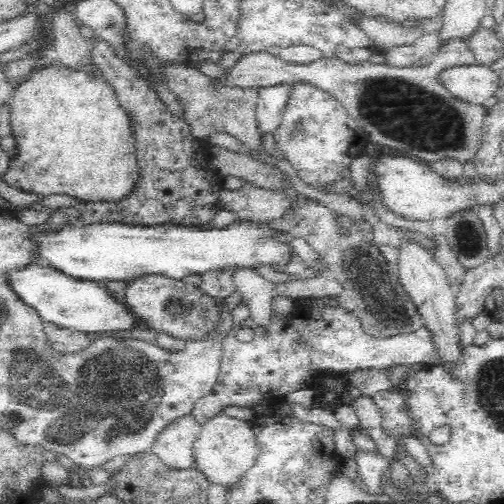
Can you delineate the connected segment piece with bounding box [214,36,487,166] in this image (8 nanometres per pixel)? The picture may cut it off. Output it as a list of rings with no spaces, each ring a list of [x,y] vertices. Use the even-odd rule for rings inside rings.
[[[452,36],[429,59],[430,63],[424,67],[392,67],[370,62],[350,65],[342,60],[322,57],[311,64],[296,64],[284,61],[278,54],[273,55],[266,50],[242,55],[229,69],[230,74],[226,78],[214,82],[240,89],[310,84],[342,104],[372,143],[390,146],[403,156],[419,162],[452,159],[464,166],[473,160],[482,144],[483,119],[487,109],[450,95],[439,83],[439,73],[450,68],[477,65],[470,51],[469,39]]]

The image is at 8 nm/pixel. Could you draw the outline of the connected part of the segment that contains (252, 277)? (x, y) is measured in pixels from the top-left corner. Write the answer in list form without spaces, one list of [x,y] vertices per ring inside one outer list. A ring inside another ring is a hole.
[[[235,267],[235,272],[232,272],[232,268],[229,270],[230,273],[233,273],[232,280],[234,281],[234,285],[236,285],[236,291],[240,292],[244,304],[246,304],[248,310],[250,310],[249,317],[252,319],[252,322],[254,322],[255,326],[262,327],[262,332],[265,334],[266,338],[265,330],[271,323],[271,318],[274,314],[274,311],[272,310],[272,298],[275,296],[275,284],[262,277],[254,267]]]

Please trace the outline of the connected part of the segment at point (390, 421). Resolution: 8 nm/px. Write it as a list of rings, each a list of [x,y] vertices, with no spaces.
[[[396,388],[384,389],[373,396],[373,401],[380,409],[382,417],[381,427],[384,432],[393,437],[397,442],[396,452],[405,452],[401,437],[410,437],[410,419],[406,417],[402,394]]]

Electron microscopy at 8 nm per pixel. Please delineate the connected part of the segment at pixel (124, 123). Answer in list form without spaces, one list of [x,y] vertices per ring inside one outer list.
[[[62,63],[45,64],[40,72],[34,72],[24,84],[20,84],[14,92],[14,100],[9,104],[11,106],[11,131],[14,135],[14,152],[10,156],[6,174],[1,178],[10,186],[26,191],[30,194],[40,194],[40,196],[70,196],[80,203],[99,203],[107,204],[128,198],[138,186],[140,178],[139,166],[135,155],[135,144],[132,131],[132,124],[128,118],[128,112],[123,112],[114,98],[114,90],[104,74],[100,70],[96,71],[96,76],[75,72],[66,68]]]

